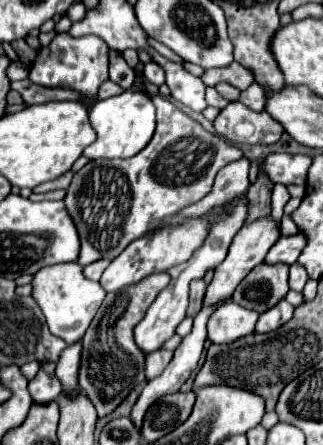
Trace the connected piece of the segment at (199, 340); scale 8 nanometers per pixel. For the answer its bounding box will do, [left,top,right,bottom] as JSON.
[130,306,216,428]

